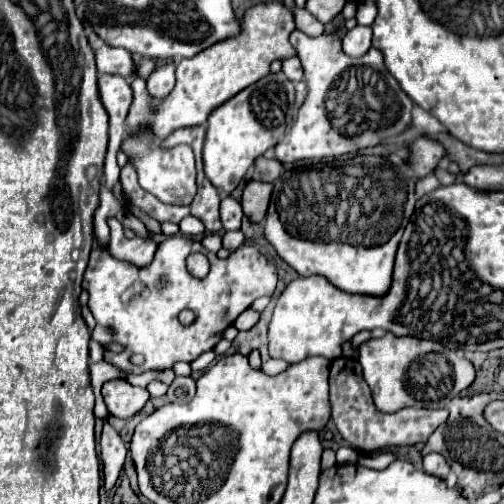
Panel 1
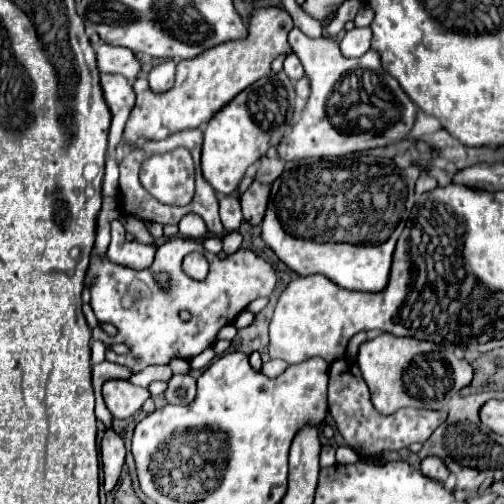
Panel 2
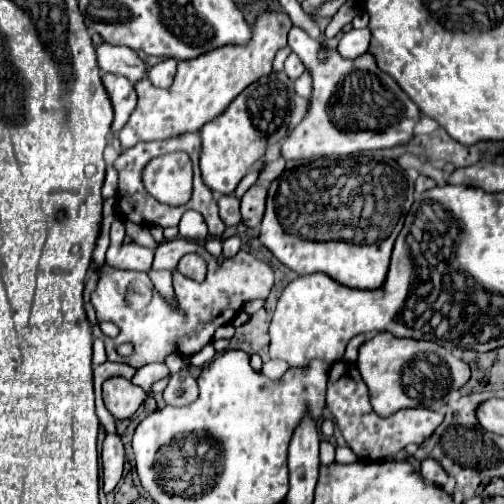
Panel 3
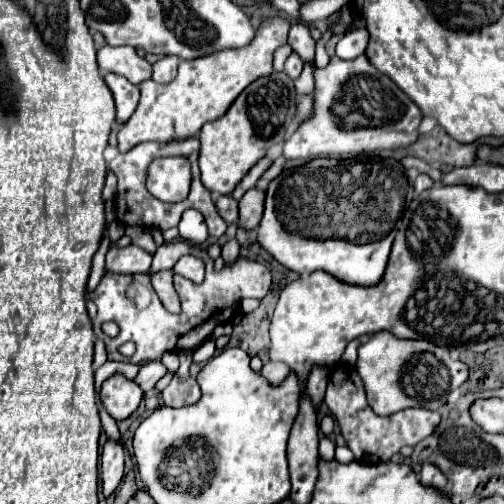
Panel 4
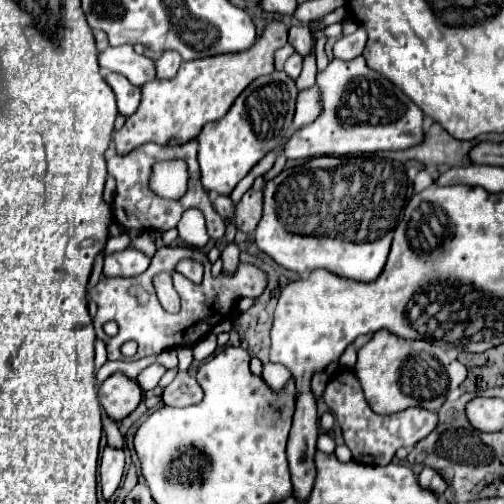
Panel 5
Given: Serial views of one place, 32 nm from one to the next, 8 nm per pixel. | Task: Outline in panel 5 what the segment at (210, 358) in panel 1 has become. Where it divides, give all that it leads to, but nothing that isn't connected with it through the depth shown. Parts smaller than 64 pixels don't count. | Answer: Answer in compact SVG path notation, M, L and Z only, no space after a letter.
M208 334L208 336L206 336L204 340L200 340L192 350L194 350L194 360L198 360L198 362L210 358L210 356L214 354L214 350L216 350L216 336L214 336L214 334Z

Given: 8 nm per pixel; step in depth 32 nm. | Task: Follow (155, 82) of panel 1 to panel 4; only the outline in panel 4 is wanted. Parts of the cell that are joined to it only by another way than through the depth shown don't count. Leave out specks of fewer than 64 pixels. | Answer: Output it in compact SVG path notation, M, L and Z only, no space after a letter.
M162 56L152 66L152 80L156 84L170 84L174 80L174 76L176 76L178 64L180 64L178 56Z

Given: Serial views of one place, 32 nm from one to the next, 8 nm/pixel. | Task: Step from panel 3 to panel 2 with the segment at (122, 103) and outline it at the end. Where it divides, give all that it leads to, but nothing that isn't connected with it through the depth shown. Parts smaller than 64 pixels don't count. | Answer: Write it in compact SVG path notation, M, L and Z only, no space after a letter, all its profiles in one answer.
M100 74L100 86L104 100L108 104L108 110L112 114L112 124L110 124L110 142L108 148L116 150L116 146L122 142L122 132L124 124L128 120L128 114L134 106L134 90L124 76L112 76L112 74Z

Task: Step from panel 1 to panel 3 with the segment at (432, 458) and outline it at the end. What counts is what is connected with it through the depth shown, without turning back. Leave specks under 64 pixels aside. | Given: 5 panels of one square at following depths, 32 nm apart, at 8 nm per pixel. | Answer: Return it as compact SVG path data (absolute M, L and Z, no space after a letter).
M428 458L428 460L422 462L420 474L424 476L424 480L434 482L438 486L444 486L446 484L446 478L448 478L448 474L444 472L444 468L440 468L440 464L436 464L436 460L432 460L432 458Z

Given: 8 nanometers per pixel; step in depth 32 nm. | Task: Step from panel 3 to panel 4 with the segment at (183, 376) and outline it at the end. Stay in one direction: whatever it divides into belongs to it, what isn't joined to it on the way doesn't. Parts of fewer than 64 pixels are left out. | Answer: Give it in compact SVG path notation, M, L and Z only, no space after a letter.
M180 351L178 357L180 366L174 374L172 382L164 388L162 398L166 406L188 406L200 400L200 386L189 374L189 368L193 362L192 352Z

